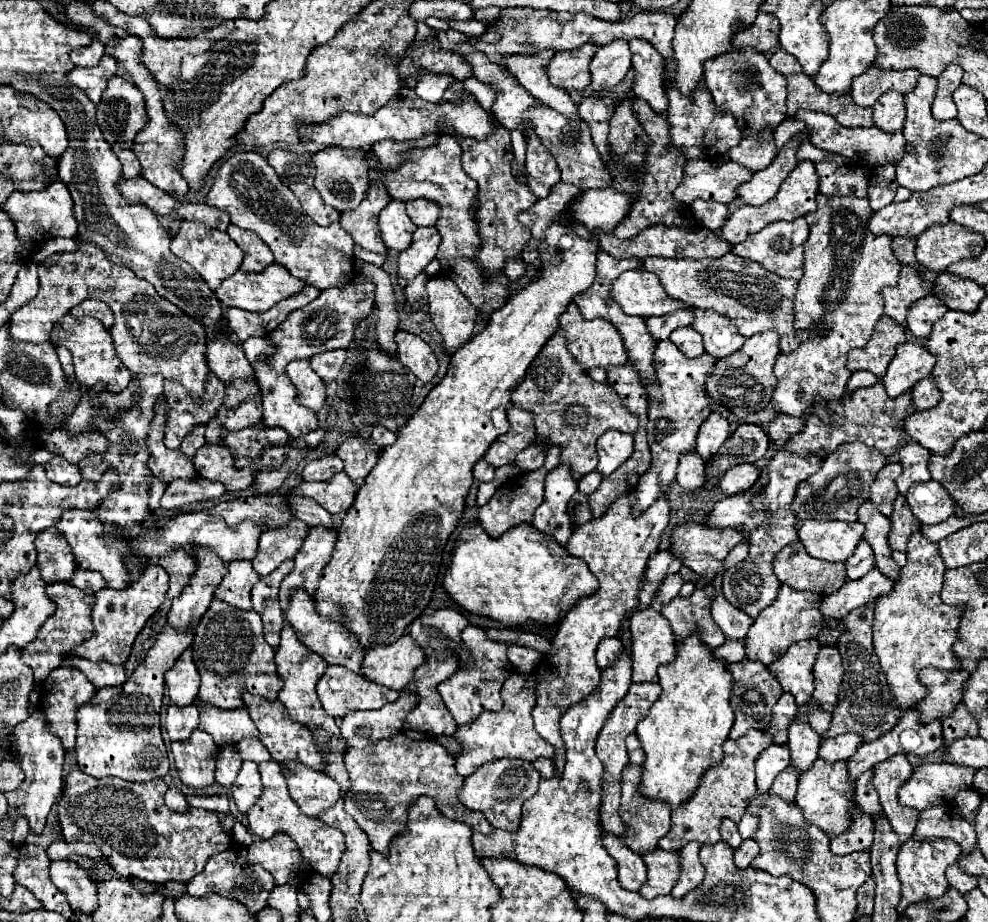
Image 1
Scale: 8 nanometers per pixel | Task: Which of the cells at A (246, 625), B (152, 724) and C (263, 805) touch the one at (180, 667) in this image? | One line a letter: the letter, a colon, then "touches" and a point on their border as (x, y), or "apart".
A: touches (197, 670)
B: touches (172, 666)
C: apart

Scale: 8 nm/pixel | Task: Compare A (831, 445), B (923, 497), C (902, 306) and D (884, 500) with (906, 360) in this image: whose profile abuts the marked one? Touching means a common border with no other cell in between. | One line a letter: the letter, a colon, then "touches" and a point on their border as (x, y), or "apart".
A: touches (890, 396)
B: apart
C: apart
D: apart

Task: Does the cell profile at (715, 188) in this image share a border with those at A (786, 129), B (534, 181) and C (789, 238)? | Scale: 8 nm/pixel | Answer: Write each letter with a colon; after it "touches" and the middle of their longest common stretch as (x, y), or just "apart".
A: apart
B: apart
C: apart

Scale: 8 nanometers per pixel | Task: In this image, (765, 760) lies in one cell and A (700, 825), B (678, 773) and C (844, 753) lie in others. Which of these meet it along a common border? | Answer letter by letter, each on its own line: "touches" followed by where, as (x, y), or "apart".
A: touches (754, 765)
B: apart
C: apart

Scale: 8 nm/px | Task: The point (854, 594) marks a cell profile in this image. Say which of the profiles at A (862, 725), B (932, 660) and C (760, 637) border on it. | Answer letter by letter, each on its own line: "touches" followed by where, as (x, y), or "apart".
A: touches (857, 608)
B: touches (888, 594)
C: touches (819, 608)

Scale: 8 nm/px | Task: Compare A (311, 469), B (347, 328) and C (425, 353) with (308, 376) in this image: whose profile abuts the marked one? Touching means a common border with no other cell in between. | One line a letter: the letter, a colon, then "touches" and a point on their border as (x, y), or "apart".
A: apart
B: touches (294, 360)
C: apart

